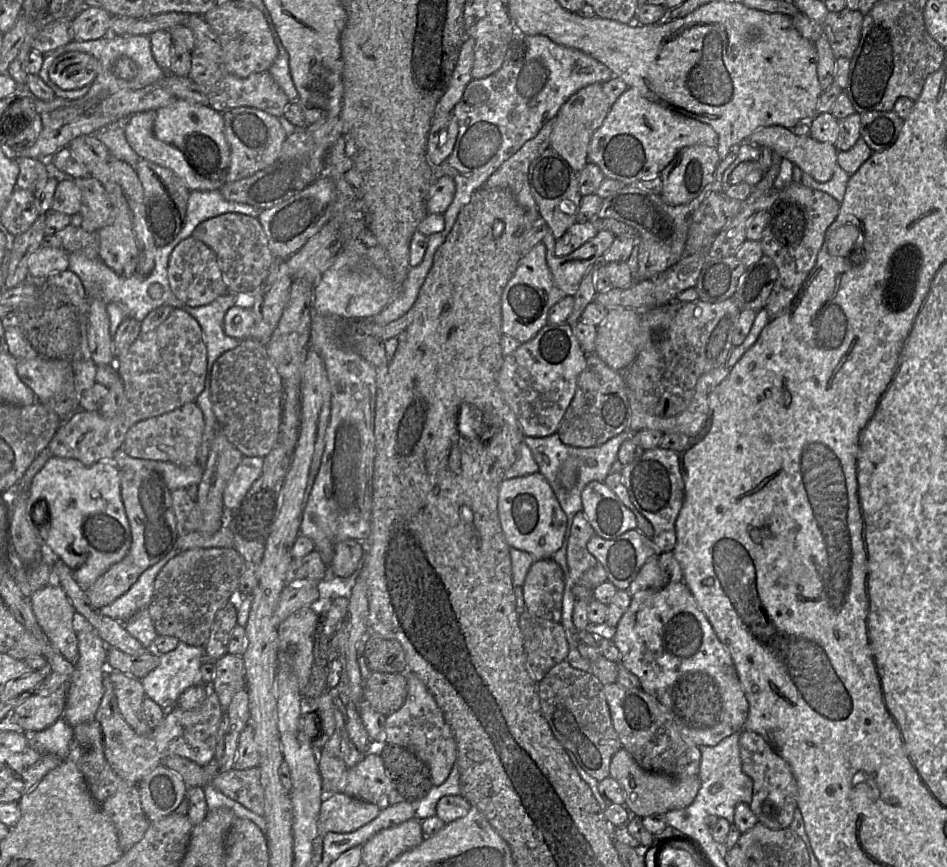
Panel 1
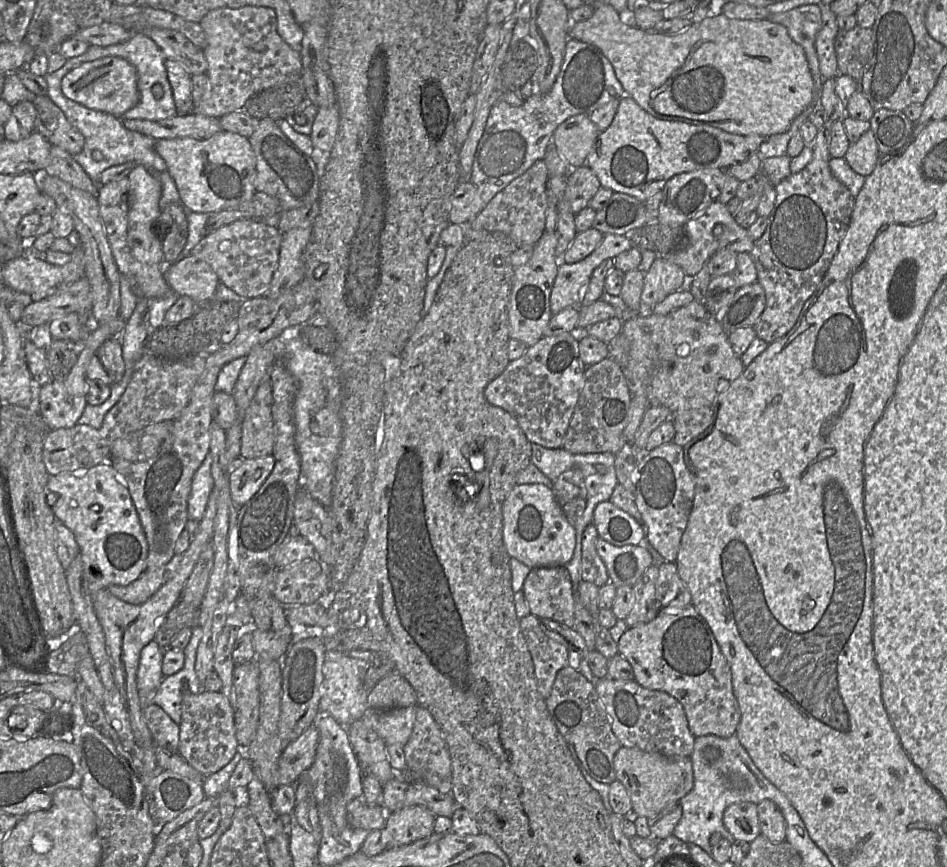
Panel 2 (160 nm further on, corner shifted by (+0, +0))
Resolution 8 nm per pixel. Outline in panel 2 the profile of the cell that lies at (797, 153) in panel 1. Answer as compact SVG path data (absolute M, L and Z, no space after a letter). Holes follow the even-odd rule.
M625 94L613 122L599 134L586 165L594 171L602 187L646 202L651 195L663 191L673 176L741 163L757 153L765 140L766 137L757 134L736 135L716 127L659 119Z

